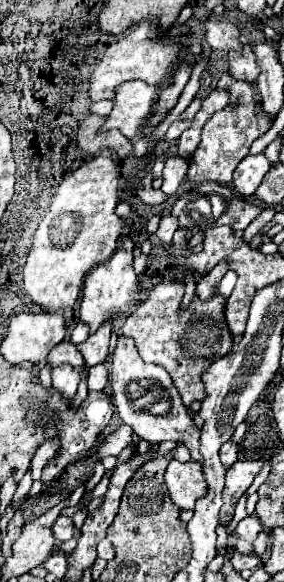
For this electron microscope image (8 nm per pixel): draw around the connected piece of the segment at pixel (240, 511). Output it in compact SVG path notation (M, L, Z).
M244 494L236 504L234 517L229 525L229 528L227 529L227 532L229 535L231 535L231 533L234 531L239 521L244 519L244 517L248 515L246 511L246 500L247 500L247 497Z

